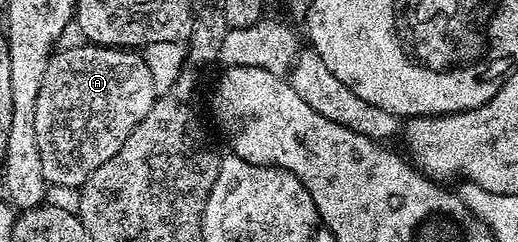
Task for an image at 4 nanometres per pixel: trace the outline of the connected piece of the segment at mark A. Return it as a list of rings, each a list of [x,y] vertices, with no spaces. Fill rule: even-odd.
[[[82,43],[73,49],[53,52],[34,103],[34,131],[38,134],[38,155],[42,155],[45,182],[79,189],[94,171],[98,171],[98,167],[102,167],[102,163],[106,163],[106,159],[118,155],[122,143],[130,139],[130,131],[146,119],[157,96],[158,90],[143,56],[131,48]]]

